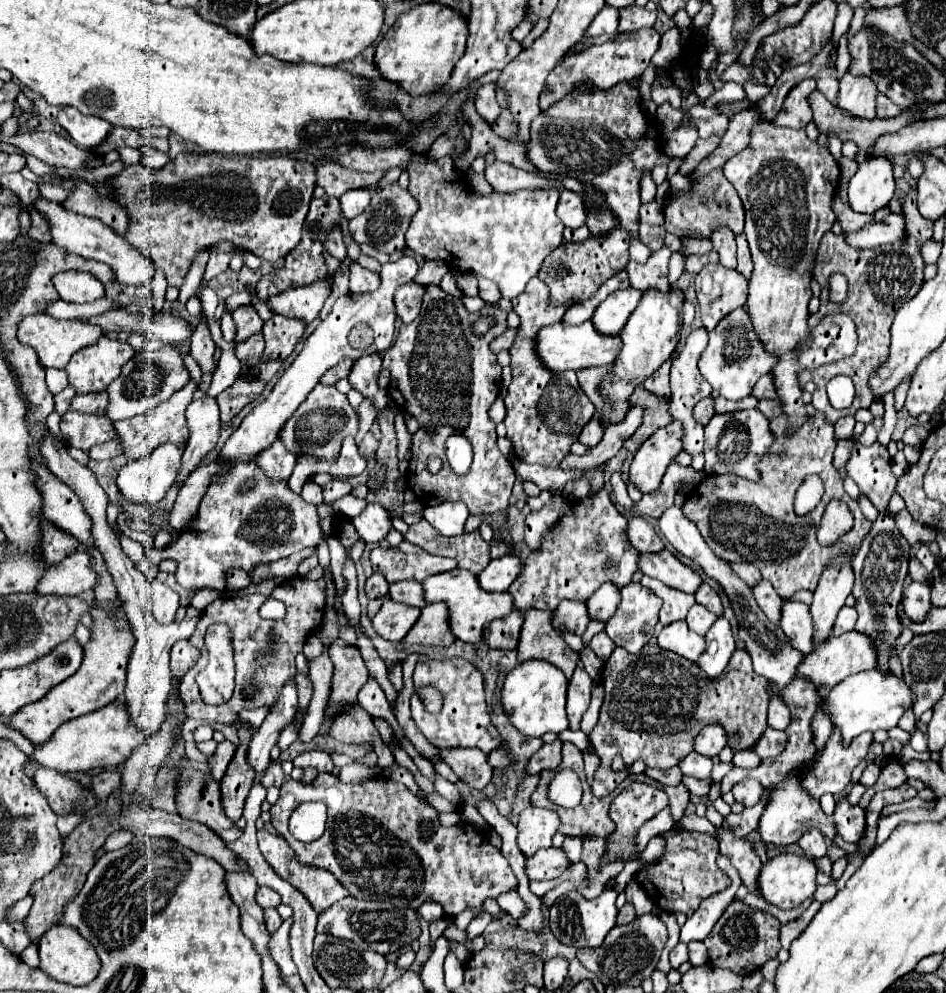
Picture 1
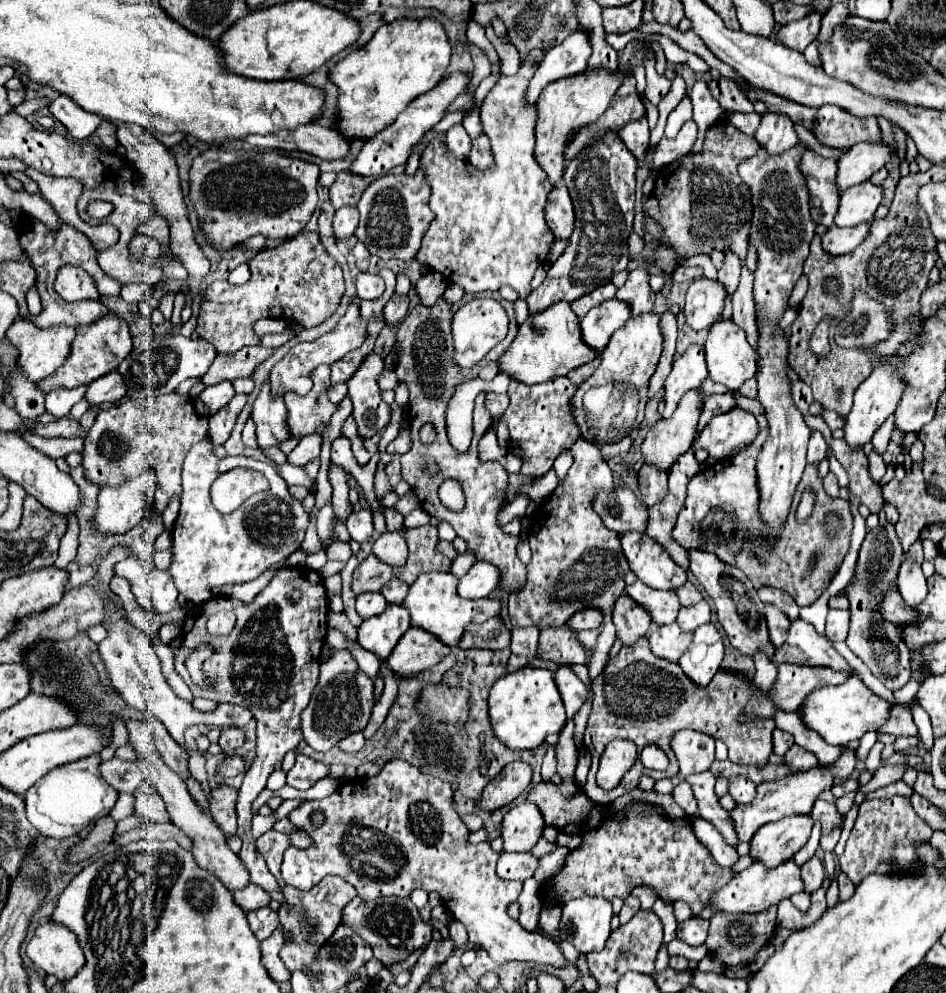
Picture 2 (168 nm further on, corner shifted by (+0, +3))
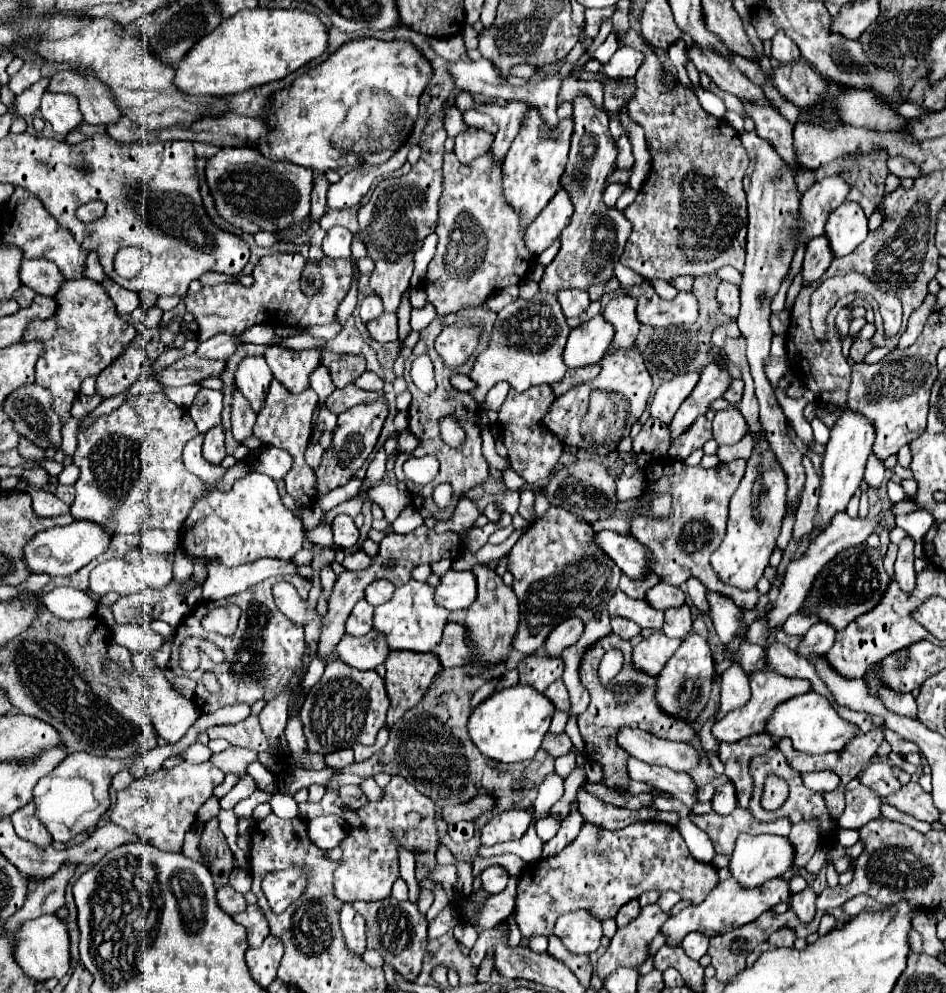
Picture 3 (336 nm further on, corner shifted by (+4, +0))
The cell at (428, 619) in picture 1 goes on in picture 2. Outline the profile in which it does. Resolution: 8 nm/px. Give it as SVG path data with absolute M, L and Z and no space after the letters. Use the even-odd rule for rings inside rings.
M408 629L386 663L396 677L416 677L418 673L440 663L448 653L450 647L438 643L438 639L434 639L428 631Z

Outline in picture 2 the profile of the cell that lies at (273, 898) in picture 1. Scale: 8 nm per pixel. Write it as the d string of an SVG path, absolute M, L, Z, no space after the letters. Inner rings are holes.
M250 883L250 885L234 891L234 901L236 901L236 905L238 905L240 909L252 911L252 909L270 905L270 895L268 895L262 887Z

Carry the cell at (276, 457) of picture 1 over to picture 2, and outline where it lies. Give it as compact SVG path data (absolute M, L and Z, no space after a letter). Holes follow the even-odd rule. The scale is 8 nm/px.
M270 379L264 381L252 409L252 419L256 423L256 435L258 435L258 447L276 447L280 441L286 441L290 437L286 429L286 407L282 401L282 395L272 397Z

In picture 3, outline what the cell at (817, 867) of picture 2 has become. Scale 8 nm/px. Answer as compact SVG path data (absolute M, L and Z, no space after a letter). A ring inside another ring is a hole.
M806 886L802 892L792 894L790 906L792 906L792 910L798 914L798 918L802 922L810 922L814 918L814 914L816 914L814 902L816 902L816 894L814 894L812 886Z

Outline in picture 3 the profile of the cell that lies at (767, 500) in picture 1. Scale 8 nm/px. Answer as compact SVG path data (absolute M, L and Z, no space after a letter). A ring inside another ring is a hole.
M672 458L652 460L646 468L648 488L644 488L644 496L658 492L672 492L674 514L670 516L670 520L648 520L644 516L636 516L632 520L630 534L652 550L650 552L650 558L654 562L652 570L662 578L662 582L680 586L682 582L686 582L686 578L696 576L708 590L726 594L736 602L736 606L750 610L758 604L760 598L758 588L754 586L750 590L738 590L736 586L722 582L718 574L710 570L710 554L720 546L722 538L726 536L728 504L744 476L745 469L746 460L718 464L708 470L704 470L702 466L688 466L676 460L672 462Z

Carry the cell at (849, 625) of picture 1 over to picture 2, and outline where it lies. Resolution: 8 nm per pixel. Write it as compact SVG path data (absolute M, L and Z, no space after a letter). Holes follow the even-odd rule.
M832 609L828 611L826 617L826 637L830 641L844 641L846 639L846 631L850 625L850 611L842 611L842 609Z

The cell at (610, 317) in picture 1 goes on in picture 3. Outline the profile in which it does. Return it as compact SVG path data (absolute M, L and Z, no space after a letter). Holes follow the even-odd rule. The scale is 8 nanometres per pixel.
M602 314L590 318L588 322L576 326L570 336L564 350L564 362L568 368L580 368L598 364L606 352L606 348L612 344L614 330L602 318Z

